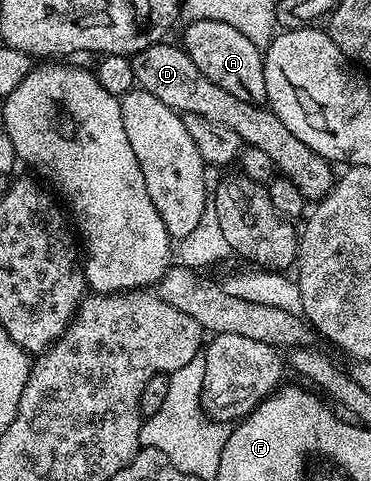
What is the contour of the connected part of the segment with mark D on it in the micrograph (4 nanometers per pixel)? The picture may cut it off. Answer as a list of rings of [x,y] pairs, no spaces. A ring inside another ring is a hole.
[[[162,40],[155,46],[148,46],[142,54],[132,55],[133,80],[140,89],[151,92],[155,100],[163,100],[163,104],[181,114],[204,116],[207,120],[215,120],[215,124],[231,128],[231,132],[239,132],[242,143],[264,152],[271,159],[274,171],[280,177],[291,180],[306,200],[327,197],[335,181],[334,167],[328,158],[307,148],[307,144],[303,144],[303,140],[299,140],[299,136],[295,136],[295,132],[291,132],[291,128],[287,128],[287,124],[283,124],[272,110],[264,105],[247,104],[247,100],[238,100],[231,96],[231,92],[219,88],[219,84],[211,84],[211,80],[195,68],[180,45],[168,46],[167,43]]]

